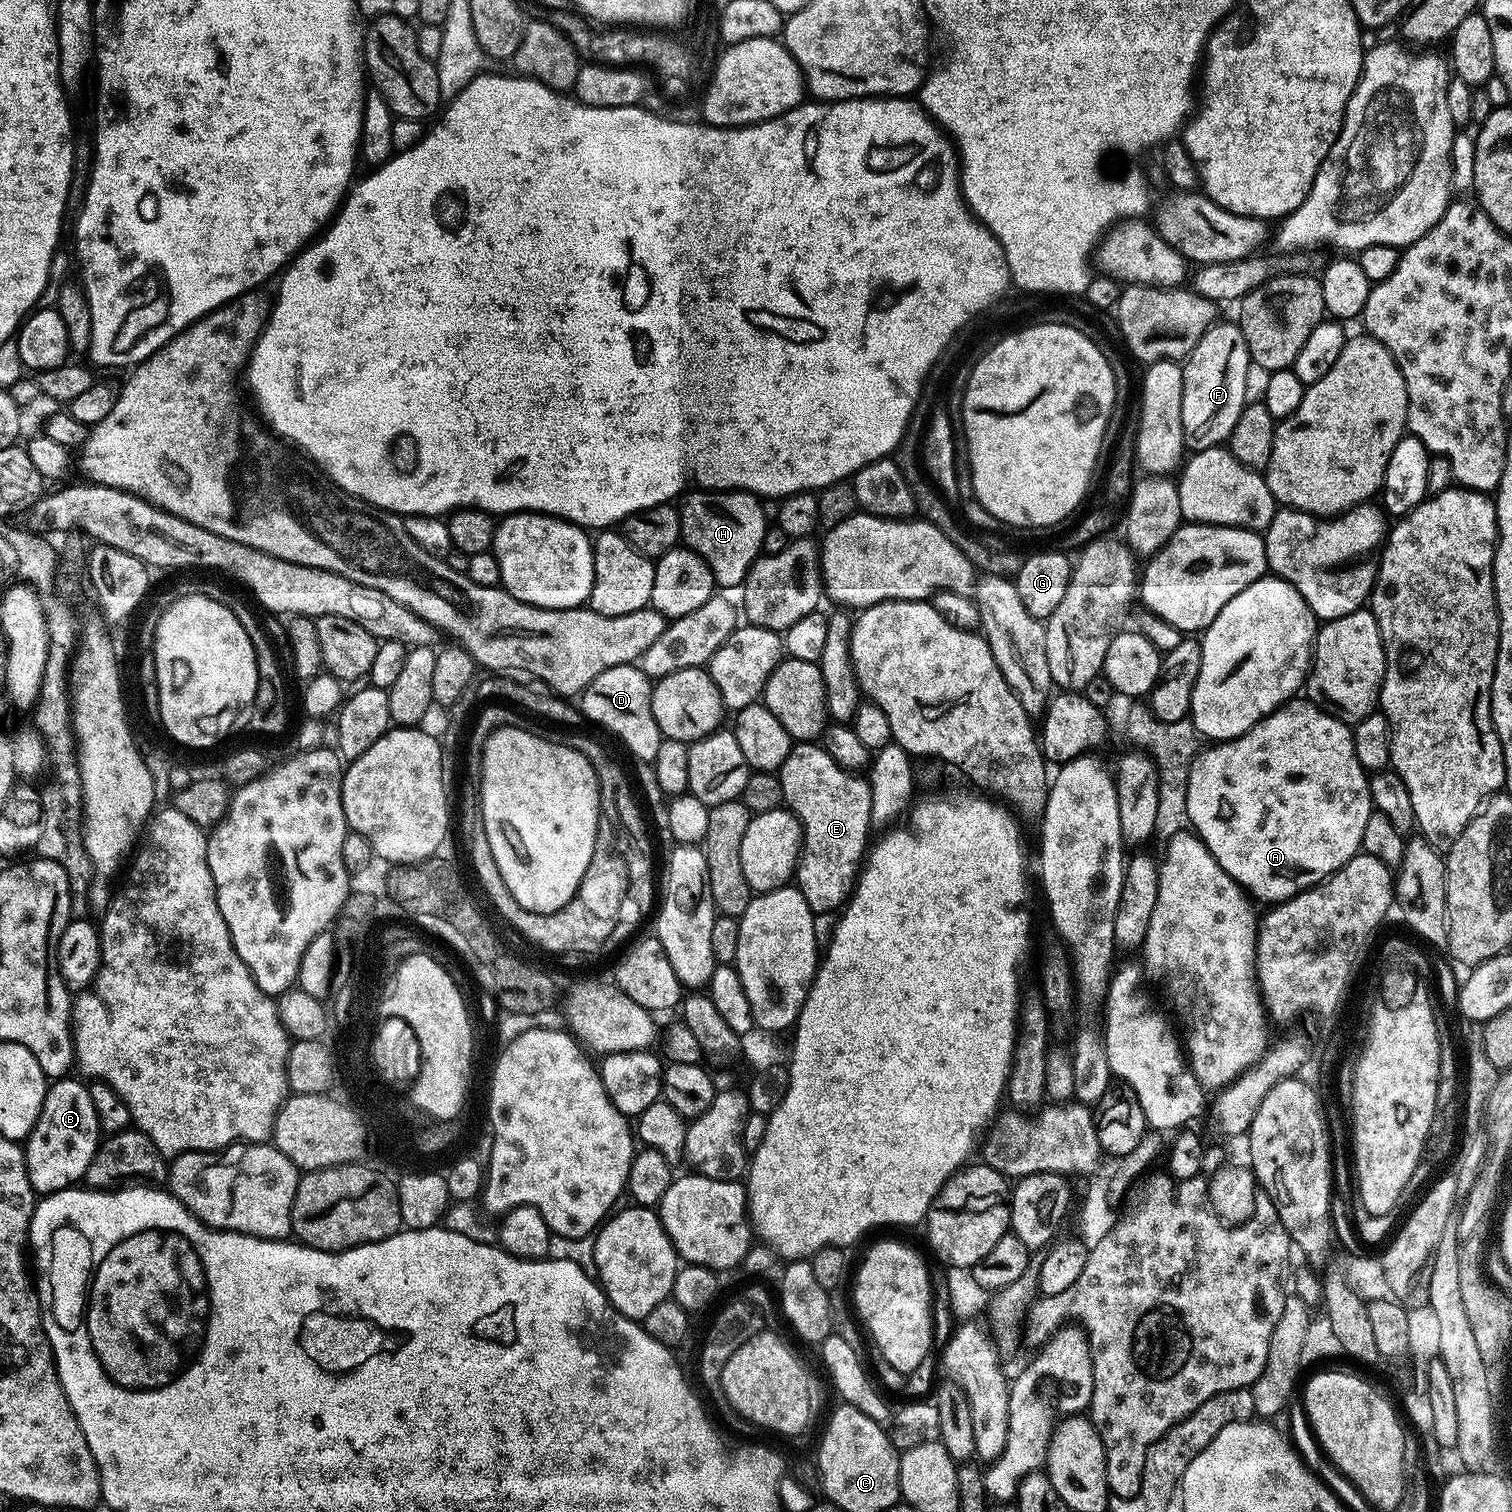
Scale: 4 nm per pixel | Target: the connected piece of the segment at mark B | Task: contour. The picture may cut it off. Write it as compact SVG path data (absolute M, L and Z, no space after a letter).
M56 1078L49 1083L38 1122L34 1122L34 1130L30 1130L22 1144L28 1177L38 1194L79 1185L100 1147L102 1133L94 1110L94 1098L90 1098L88 1084L83 1079L72 1079Z

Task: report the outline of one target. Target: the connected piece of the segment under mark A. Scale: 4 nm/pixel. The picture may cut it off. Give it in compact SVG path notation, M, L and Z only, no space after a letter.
M1293 698L1278 710L1271 712L1262 722L1255 724L1246 734L1233 740L1213 743L1205 752L1203 749L1197 755L1195 762L1190 766L1190 778L1186 786L1188 822L1200 837L1200 841L1210 850L1210 854L1214 854L1218 866L1222 866L1222 870L1226 870L1226 874L1230 874L1230 878L1234 878L1234 882L1238 882L1249 897L1257 901L1272 900L1268 902L1289 900L1291 896L1296 896L1307 888L1313 888L1314 885L1333 876L1343 864L1350 862L1350 858L1354 858L1361 851L1360 843L1362 834L1366 831L1366 821L1374 811L1368 778L1369 773L1365 772L1364 767L1358 762L1358 754L1354 754L1352 728L1337 716L1331 716L1313 704L1311 700Z

